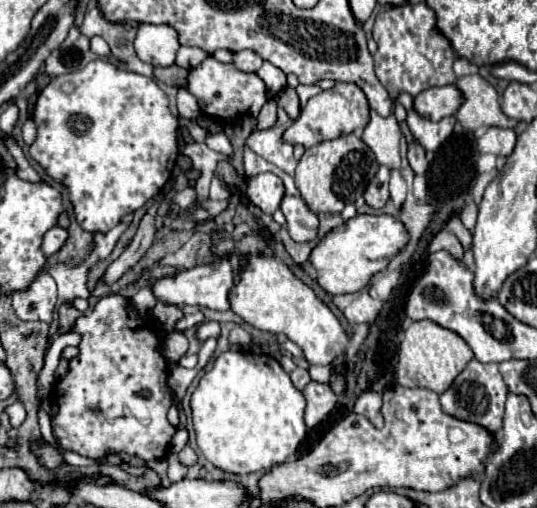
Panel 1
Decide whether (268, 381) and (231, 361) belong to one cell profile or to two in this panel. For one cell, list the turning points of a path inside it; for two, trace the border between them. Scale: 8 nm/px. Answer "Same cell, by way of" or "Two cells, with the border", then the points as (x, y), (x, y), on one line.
Same cell, by way of (248, 383)

